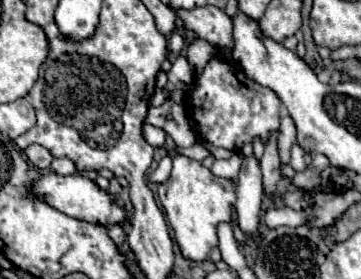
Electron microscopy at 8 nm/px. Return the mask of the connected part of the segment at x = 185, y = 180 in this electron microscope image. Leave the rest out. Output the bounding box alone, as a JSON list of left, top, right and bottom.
[160,155,237,261]

